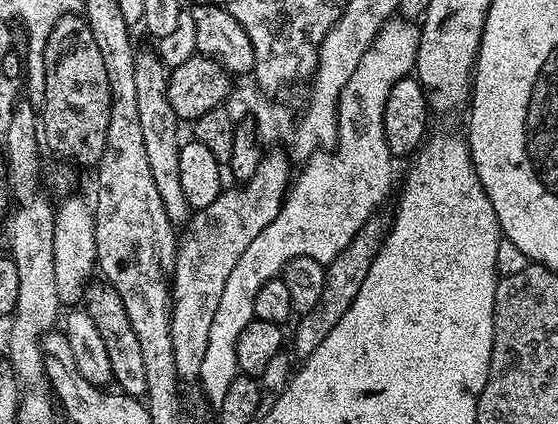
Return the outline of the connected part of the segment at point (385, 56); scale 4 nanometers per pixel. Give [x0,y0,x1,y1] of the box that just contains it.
[197,18,419,408]

